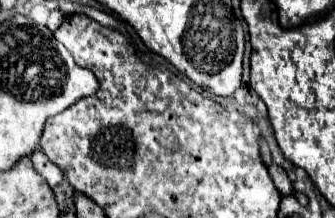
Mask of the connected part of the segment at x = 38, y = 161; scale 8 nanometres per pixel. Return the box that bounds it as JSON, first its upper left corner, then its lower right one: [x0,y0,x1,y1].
[30,148,64,188]

